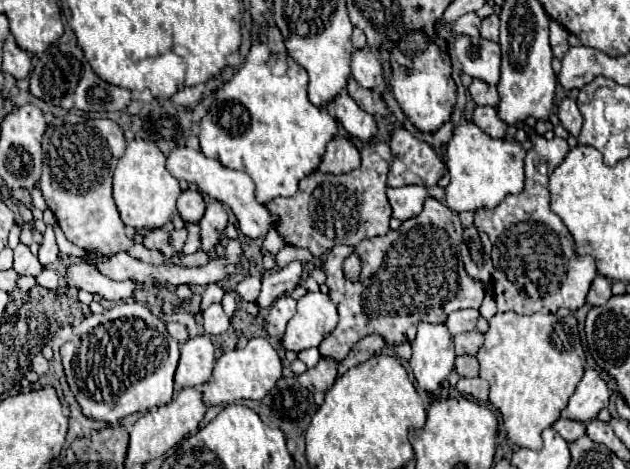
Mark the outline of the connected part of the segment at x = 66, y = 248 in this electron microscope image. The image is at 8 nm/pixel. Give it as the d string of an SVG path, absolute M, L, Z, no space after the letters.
M55 224L53 226L53 230L55 233L58 248L61 253L69 255L69 256L76 256L76 257L82 257L82 255L84 255L85 250L78 247L77 245L74 245L73 243L70 243L66 239L63 231L60 229L58 224Z

